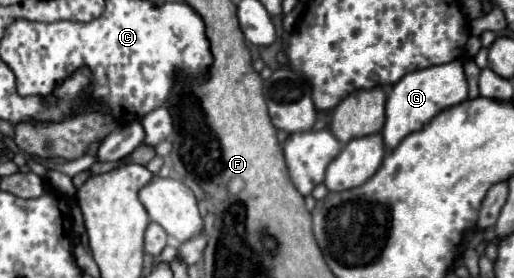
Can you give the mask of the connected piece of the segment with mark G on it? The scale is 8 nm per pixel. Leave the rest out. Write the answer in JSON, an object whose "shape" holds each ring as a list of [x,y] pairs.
{"shape":[[[455,59],[451,63],[433,65],[421,71],[413,71],[405,75],[401,81],[397,81],[389,89],[387,97],[387,119],[383,127],[383,139],[389,149],[397,147],[403,137],[407,137],[413,131],[419,131],[429,119],[433,119],[439,111],[445,107],[453,107],[467,99],[467,77],[463,73],[463,61]]]}

